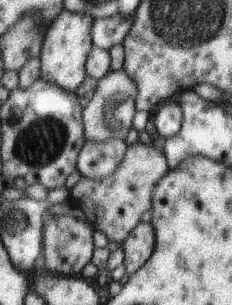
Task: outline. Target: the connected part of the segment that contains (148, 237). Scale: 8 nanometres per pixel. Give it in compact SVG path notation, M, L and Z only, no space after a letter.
M139 222L129 233L129 236L122 243L123 264L129 275L140 269L149 260L155 241L155 231L151 223Z

